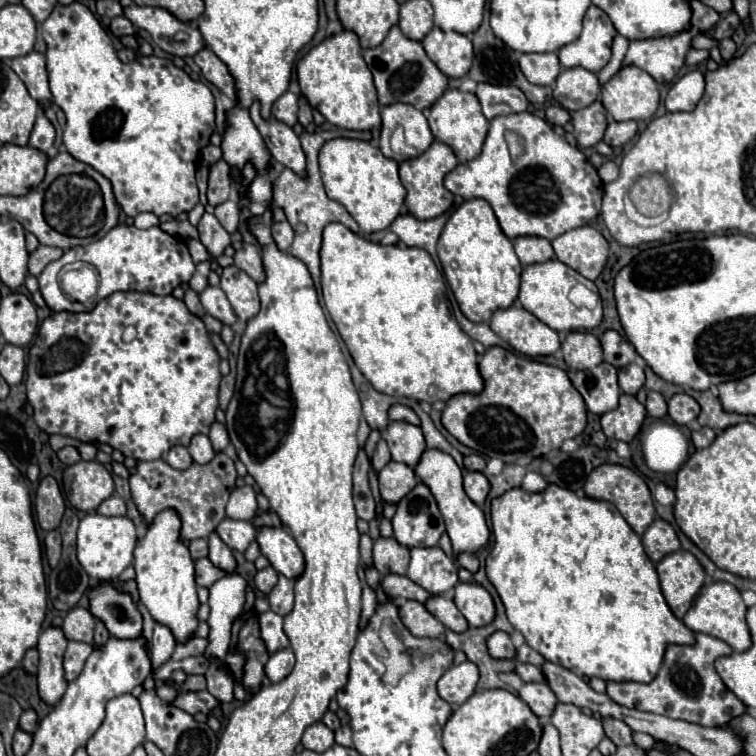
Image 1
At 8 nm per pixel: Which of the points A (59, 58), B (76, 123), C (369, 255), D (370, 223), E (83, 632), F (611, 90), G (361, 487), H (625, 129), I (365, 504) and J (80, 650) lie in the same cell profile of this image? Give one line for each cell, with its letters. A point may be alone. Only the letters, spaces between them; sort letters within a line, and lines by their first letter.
A B
C
D
E
F
G I
H
J

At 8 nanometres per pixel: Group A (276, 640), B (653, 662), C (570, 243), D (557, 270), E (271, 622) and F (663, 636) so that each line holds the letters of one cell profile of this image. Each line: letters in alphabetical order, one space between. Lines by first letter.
A E
B F
C
D

